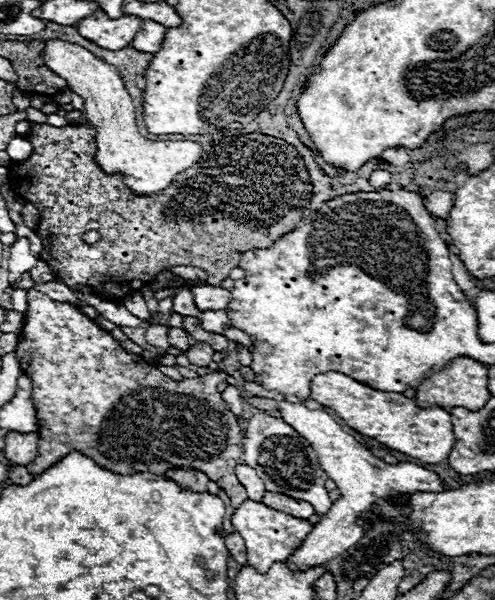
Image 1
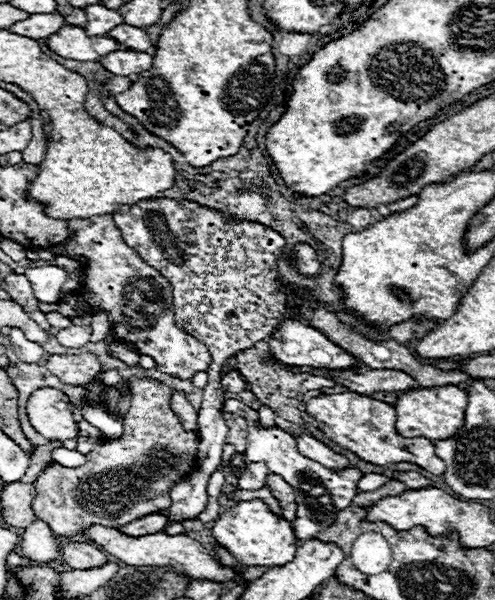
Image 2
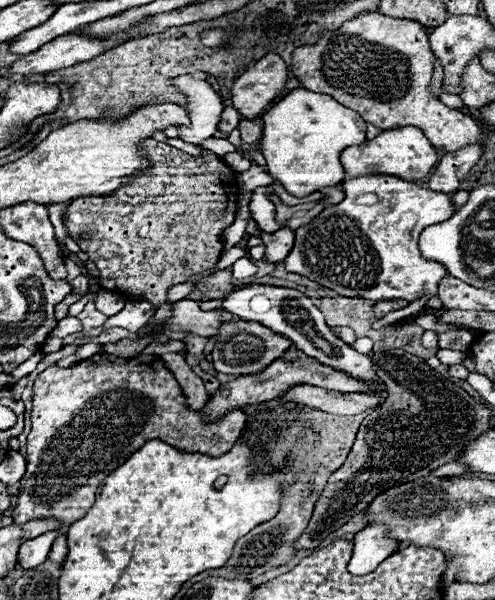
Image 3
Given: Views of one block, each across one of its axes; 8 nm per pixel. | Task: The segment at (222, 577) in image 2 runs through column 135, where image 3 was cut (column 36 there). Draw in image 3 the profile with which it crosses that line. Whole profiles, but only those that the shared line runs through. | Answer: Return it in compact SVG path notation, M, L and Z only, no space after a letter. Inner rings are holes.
M50 530L46 534L40 534L32 540L26 540L22 546L20 546L20 552L18 552L18 562L22 568L32 568L32 566L38 566L42 562L46 562L48 554L50 554L50 548L54 544L54 540L60 536L62 532L60 530Z

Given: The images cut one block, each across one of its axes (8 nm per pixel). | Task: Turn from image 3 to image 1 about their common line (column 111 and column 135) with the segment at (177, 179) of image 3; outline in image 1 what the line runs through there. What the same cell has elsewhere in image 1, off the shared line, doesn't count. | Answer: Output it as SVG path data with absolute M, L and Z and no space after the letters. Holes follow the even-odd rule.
M32 124L26 138L34 152L28 160L12 166L8 180L18 196L40 210L38 236L44 250L38 258L52 266L50 270L56 280L72 290L76 290L76 284L88 284L92 292L104 300L122 300L168 266L200 268L208 274L208 284L220 286L230 276L230 270L240 264L246 250L270 248L284 234L292 232L292 228L298 228L302 224L302 212L312 198L312 182L296 148L280 138L264 134L224 136L214 144L206 144L206 156L192 168L180 172L180 176L160 192L160 198L136 196L124 186L120 176L108 176L98 168L94 160L94 128ZM88 230L96 230L100 240L84 244L80 234Z

